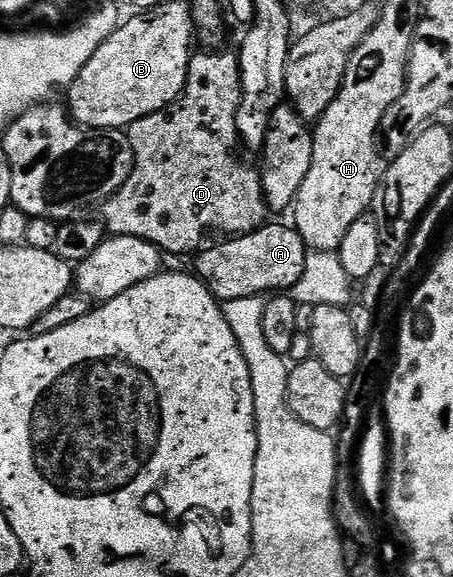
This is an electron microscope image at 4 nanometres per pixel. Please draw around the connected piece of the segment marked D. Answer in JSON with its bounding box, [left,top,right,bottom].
[100,50,267,253]

